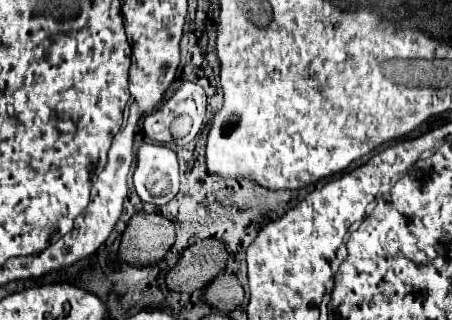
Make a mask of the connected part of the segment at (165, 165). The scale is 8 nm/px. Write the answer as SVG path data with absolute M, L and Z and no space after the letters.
M142 144L134 170L134 188L142 202L162 206L178 194L178 158L162 144Z

